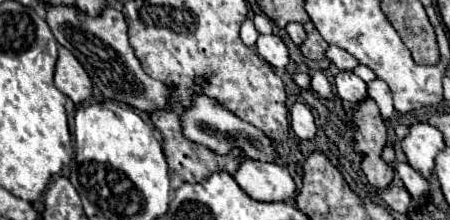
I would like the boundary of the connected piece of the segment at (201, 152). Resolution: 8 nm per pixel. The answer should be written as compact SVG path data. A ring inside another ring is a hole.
M167 100L165 108L161 110L153 110L149 116L151 116L151 122L153 126L161 132L163 136L163 152L165 152L165 158L167 158L167 164L169 164L169 172L177 174L183 182L189 182L189 184L201 184L205 182L213 172L237 172L237 168L241 166L241 162L245 160L245 154L239 150L239 148L233 148L231 152L227 154L217 154L197 142L191 142L185 134L183 134L183 128L177 128L177 118L183 116L185 108L189 106L191 100Z

